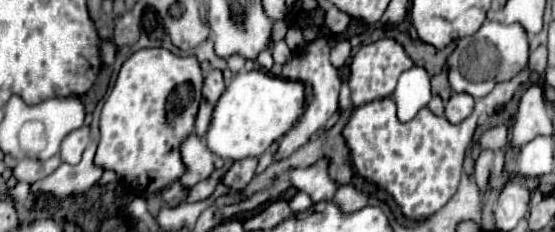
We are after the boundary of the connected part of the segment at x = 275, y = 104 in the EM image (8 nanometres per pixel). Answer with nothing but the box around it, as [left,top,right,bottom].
[205,70,307,158]

